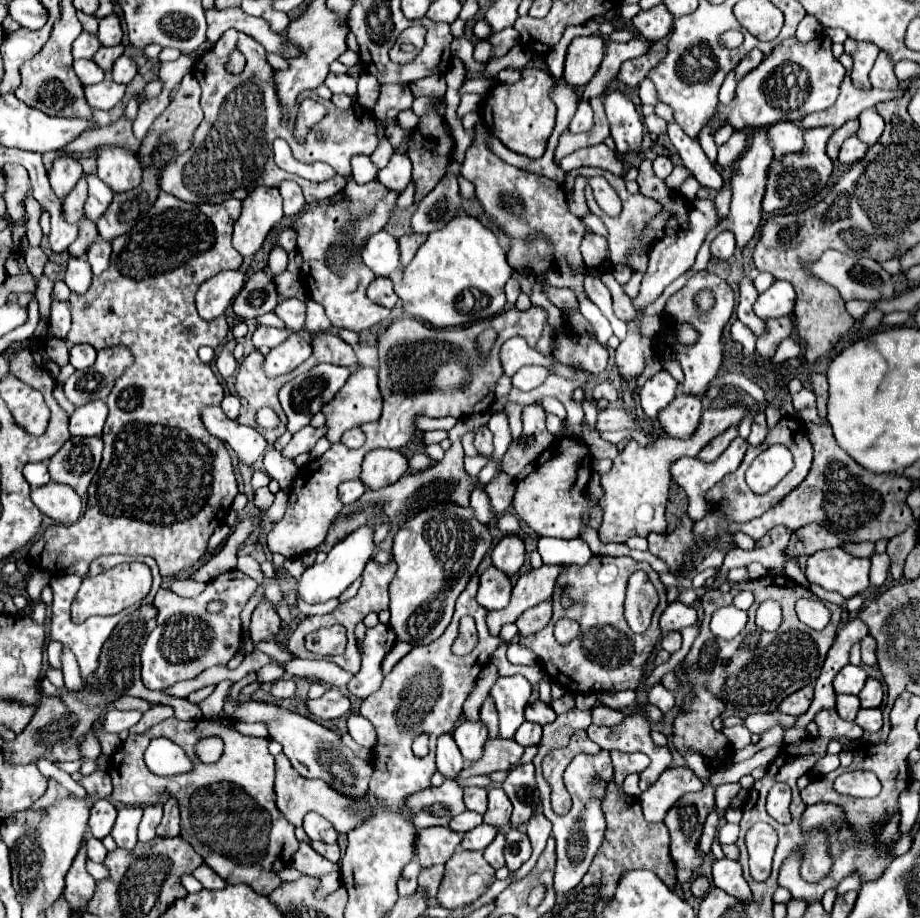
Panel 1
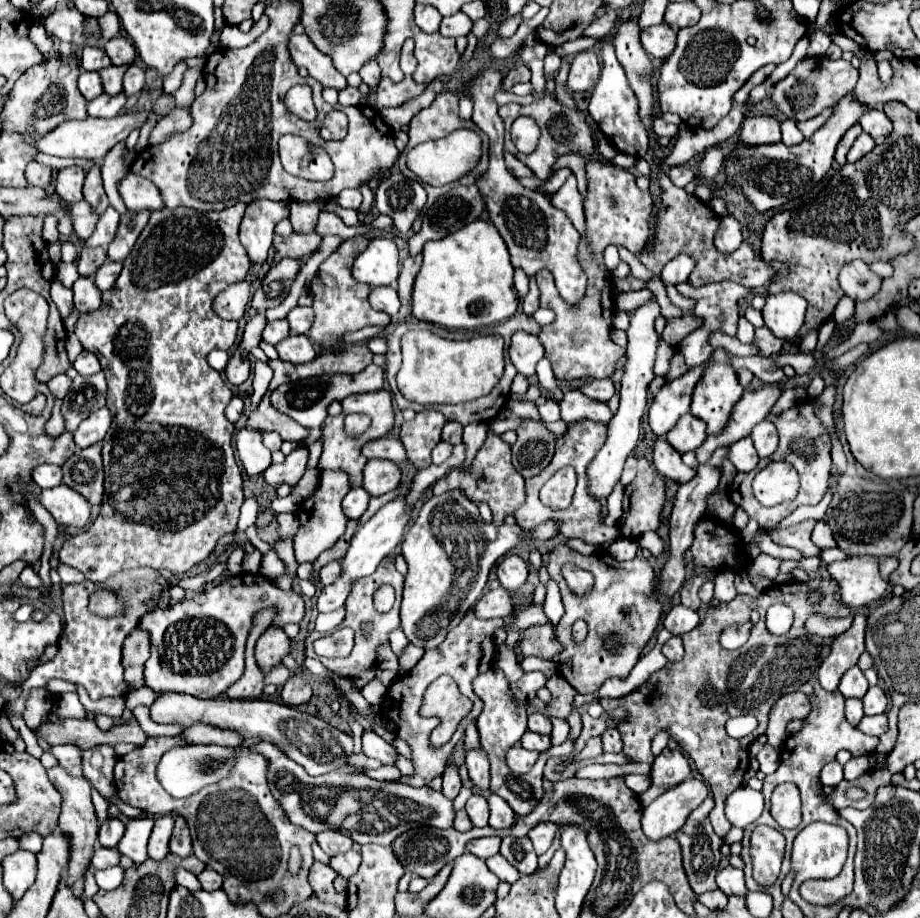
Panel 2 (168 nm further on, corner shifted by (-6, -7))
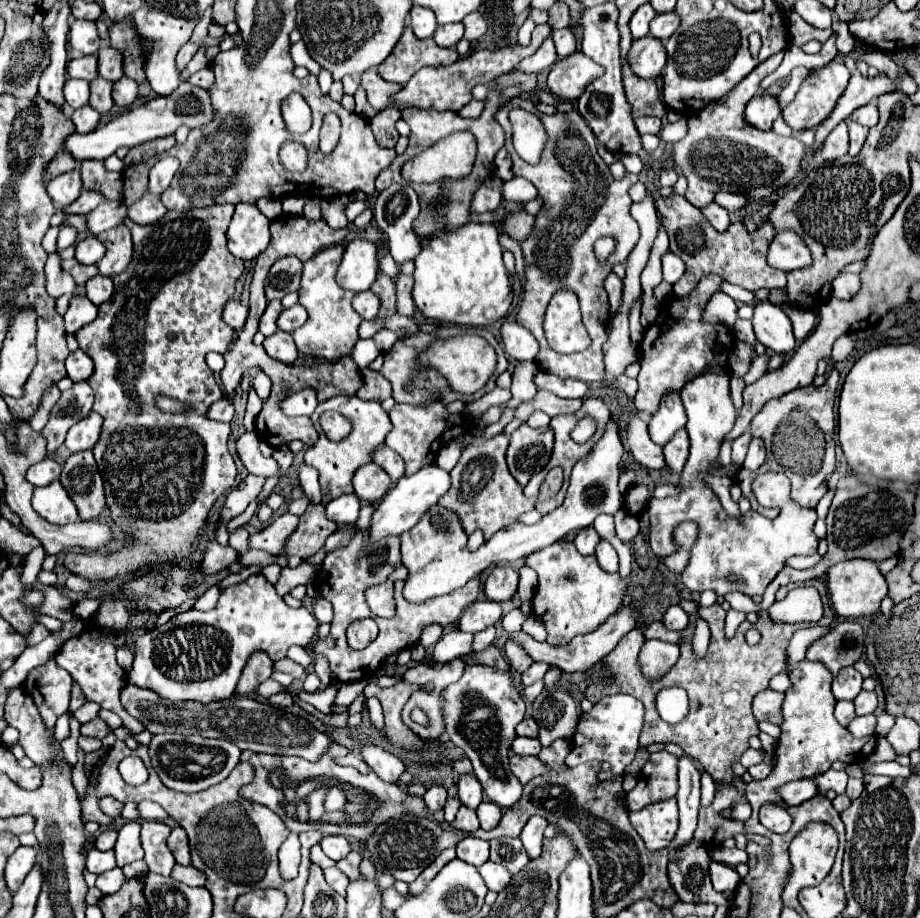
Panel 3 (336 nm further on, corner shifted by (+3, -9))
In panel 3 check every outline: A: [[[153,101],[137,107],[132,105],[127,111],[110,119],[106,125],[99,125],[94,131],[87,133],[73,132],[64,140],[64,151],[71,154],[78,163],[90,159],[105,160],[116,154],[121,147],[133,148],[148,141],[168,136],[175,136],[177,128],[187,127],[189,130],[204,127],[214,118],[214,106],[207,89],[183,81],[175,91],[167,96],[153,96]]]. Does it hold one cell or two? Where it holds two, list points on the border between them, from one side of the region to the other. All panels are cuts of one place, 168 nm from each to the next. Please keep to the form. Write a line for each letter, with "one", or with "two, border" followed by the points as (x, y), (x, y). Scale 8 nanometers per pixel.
A: one

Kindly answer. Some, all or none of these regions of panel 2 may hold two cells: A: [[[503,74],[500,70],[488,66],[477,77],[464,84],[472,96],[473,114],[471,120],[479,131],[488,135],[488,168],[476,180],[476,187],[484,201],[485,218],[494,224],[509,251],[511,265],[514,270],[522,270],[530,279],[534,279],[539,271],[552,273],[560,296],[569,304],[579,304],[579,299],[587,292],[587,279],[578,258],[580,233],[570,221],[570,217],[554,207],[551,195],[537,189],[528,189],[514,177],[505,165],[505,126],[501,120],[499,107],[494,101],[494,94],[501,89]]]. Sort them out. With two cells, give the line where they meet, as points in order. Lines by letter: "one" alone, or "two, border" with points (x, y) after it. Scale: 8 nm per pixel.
A: one

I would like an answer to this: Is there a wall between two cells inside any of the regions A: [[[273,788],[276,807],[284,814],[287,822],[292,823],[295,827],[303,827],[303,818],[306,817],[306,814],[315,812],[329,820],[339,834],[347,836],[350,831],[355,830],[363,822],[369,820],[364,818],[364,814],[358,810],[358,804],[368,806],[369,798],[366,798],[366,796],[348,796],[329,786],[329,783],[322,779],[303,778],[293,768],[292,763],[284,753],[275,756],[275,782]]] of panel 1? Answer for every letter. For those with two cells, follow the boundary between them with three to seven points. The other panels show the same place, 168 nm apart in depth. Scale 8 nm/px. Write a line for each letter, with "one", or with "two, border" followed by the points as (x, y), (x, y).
A: one

